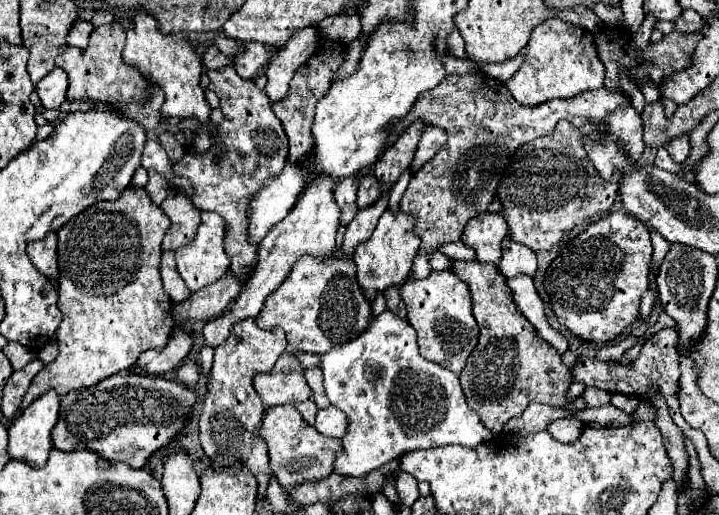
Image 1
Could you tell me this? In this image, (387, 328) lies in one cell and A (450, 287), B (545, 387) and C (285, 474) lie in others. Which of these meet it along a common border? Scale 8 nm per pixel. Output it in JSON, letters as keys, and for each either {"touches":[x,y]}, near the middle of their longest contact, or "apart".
{"A":{"touches":[425,357]},"B":{"touches":[471,408]},"C":{"touches":[336,455]}}

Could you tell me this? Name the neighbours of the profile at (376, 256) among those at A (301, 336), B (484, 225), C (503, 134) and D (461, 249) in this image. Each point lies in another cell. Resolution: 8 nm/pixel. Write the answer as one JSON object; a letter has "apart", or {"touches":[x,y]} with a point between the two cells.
{"A":{"touches":[357,281]},"B":"apart","C":{"touches":[415,235]},"D":"apart"}

